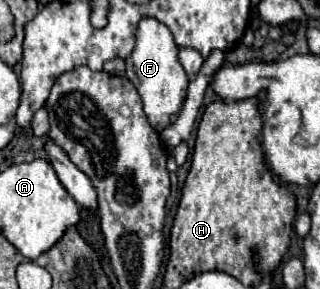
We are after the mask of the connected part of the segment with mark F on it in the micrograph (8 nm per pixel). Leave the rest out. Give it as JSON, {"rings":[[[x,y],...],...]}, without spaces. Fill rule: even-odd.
{"rings":[[[142,19],[138,23],[136,47],[134,47],[132,55],[126,59],[126,75],[136,85],[138,93],[142,97],[144,113],[146,113],[150,125],[158,133],[162,133],[180,113],[180,107],[186,99],[186,89],[188,89],[188,77],[184,73],[182,65],[178,63],[178,47],[166,25],[158,23],[156,19]]]}

